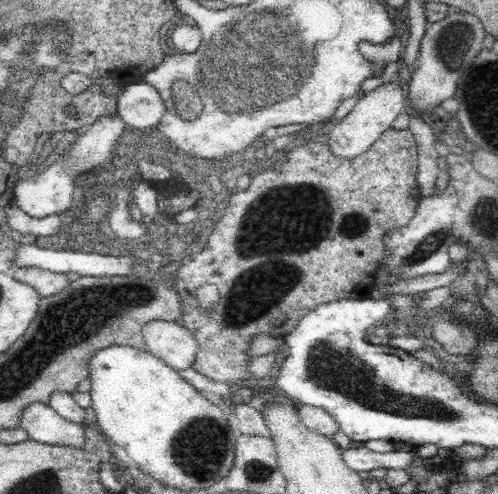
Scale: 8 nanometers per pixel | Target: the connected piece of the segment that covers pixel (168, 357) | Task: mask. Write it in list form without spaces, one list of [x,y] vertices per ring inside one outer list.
[[[155,320],[147,322],[141,328],[141,332],[144,349],[155,357],[161,358],[174,370],[186,370],[193,366],[199,344],[184,325],[179,325],[178,322]]]

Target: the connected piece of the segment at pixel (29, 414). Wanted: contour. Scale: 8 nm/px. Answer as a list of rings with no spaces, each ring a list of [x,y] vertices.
[[[32,403],[22,409],[18,426],[22,427],[33,441],[86,450],[86,427],[81,423],[65,421],[44,403]]]

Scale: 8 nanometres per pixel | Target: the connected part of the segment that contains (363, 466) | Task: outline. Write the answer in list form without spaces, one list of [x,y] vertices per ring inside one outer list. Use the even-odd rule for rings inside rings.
[[[361,446],[342,449],[341,455],[345,459],[346,466],[349,466],[350,470],[361,475],[369,475],[388,468],[404,470],[408,464],[412,464],[410,451],[393,450],[386,453],[376,453]]]

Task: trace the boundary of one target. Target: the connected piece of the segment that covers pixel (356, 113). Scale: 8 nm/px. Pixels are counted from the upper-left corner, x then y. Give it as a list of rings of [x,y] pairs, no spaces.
[[[386,82],[380,88],[366,92],[365,96],[356,101],[352,110],[335,124],[331,125],[328,138],[330,151],[338,159],[352,159],[366,154],[375,142],[393,126],[394,120],[404,110],[404,92],[399,84]]]

